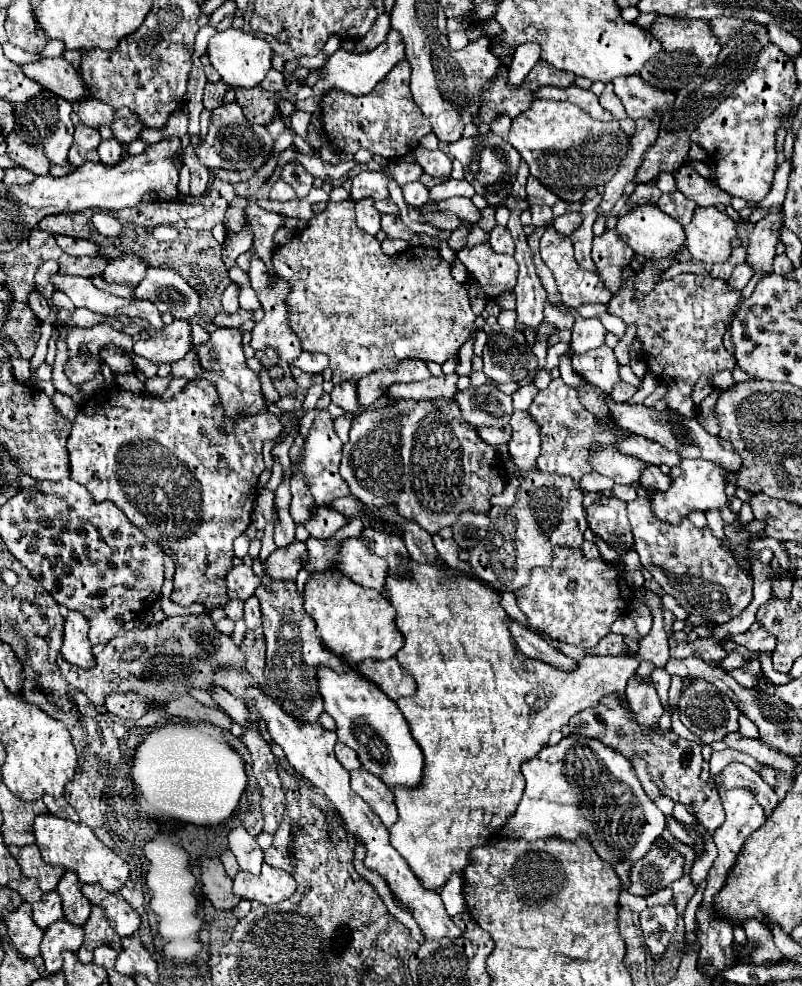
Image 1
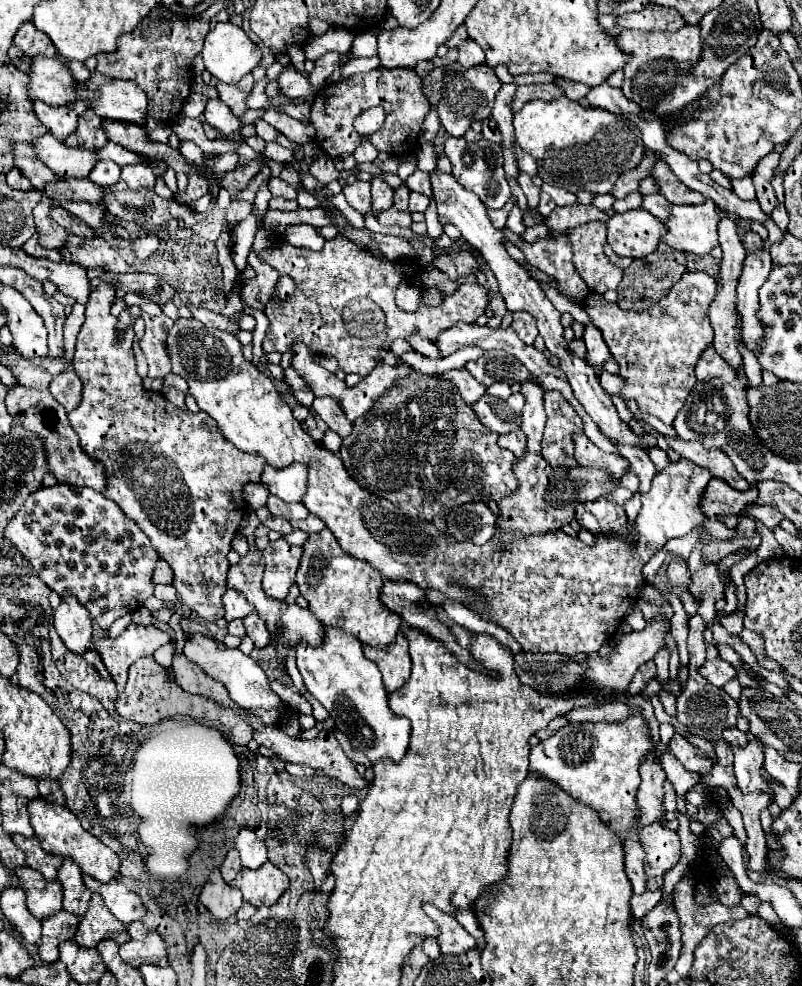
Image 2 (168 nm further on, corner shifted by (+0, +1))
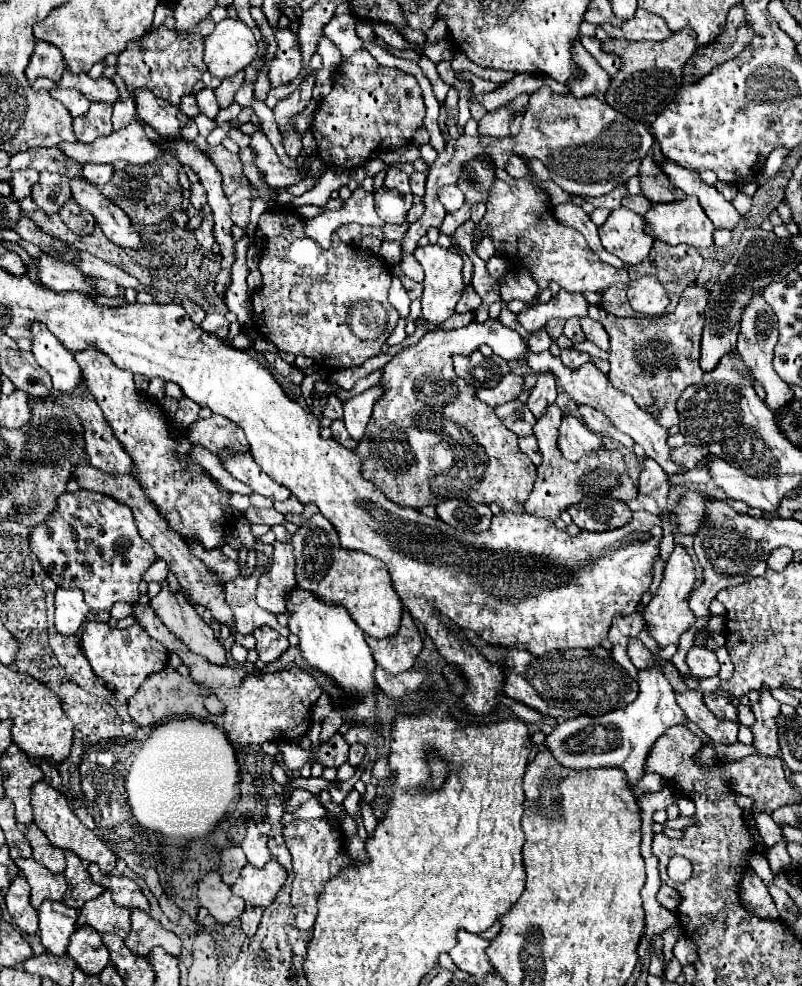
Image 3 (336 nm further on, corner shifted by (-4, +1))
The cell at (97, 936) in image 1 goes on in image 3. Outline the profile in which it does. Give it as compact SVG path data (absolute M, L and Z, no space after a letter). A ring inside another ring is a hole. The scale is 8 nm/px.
M105 891L99 897L87 901L87 905L83 905L77 917L77 925L79 927L91 925L101 935L115 933L121 939L125 939L131 929L129 917L131 917L131 911L115 905L115 901L111 899L111 891Z

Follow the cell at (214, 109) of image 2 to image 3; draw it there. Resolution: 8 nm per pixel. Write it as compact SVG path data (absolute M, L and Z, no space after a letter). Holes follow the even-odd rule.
M201 89L199 93L195 93L195 101L199 105L199 111L211 119L215 119L217 111L219 111L219 105L215 101L215 95L211 89Z

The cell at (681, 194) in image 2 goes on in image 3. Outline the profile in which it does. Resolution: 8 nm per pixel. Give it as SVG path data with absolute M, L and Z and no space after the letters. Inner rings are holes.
M647 155L639 165L639 181L641 181L641 195L647 197L651 203L671 203L683 199L685 193L675 189L671 181L661 173L659 165Z

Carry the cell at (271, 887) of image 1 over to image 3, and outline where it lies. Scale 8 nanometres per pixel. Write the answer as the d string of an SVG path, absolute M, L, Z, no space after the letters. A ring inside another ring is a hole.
M271 859L261 869L247 863L241 869L241 875L235 881L235 885L231 887L231 891L237 897L245 899L247 905L267 907L275 901L275 895L279 893L285 879L287 879L287 871L275 859Z

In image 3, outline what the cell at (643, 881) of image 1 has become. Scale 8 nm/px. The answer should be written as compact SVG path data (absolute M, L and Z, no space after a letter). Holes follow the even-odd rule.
M661 885L659 893L657 893L657 899L669 911L675 911L679 907L679 893L673 887L669 887L669 885Z

